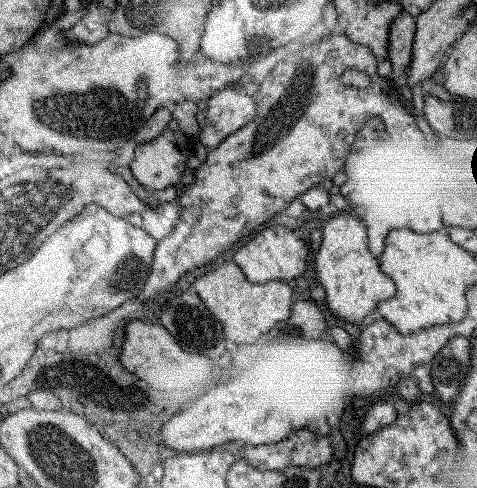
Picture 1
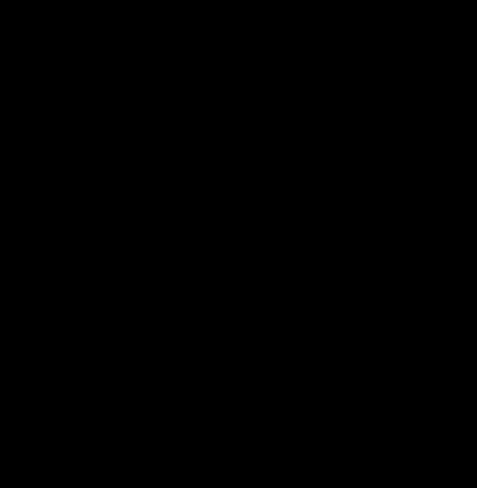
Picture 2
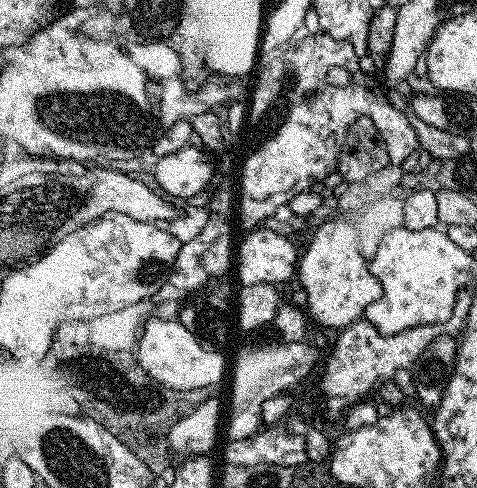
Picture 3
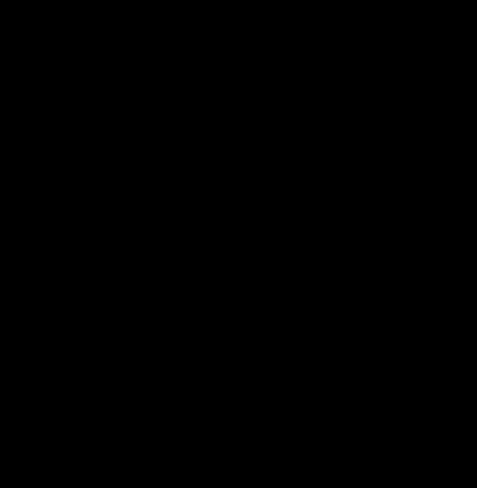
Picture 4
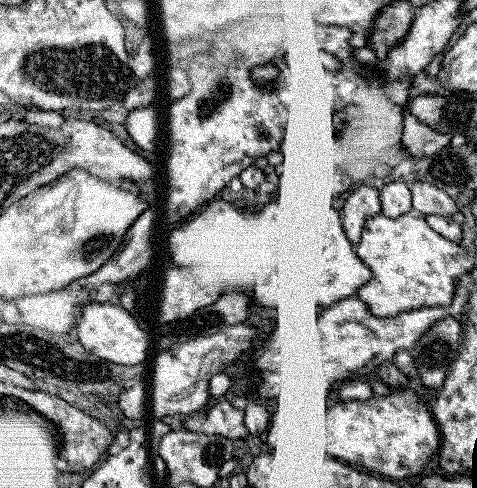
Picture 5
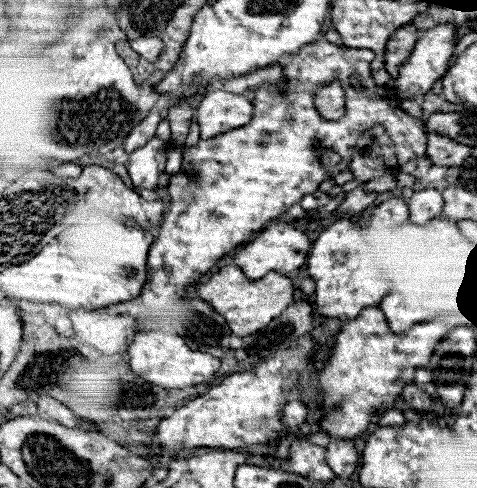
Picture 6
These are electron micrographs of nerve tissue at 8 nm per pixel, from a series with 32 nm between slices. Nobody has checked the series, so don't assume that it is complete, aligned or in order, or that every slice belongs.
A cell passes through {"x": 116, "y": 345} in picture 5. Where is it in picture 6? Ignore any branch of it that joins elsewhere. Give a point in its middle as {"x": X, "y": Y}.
{"x": 161, "y": 358}

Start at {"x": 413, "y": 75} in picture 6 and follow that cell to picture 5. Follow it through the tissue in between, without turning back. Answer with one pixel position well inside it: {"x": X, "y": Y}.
{"x": 436, "y": 23}

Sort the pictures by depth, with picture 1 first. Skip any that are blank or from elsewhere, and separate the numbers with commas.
1, 3, 5, 6

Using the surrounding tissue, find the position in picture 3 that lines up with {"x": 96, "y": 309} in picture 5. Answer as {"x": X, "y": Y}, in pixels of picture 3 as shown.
{"x": 160, "y": 328}

